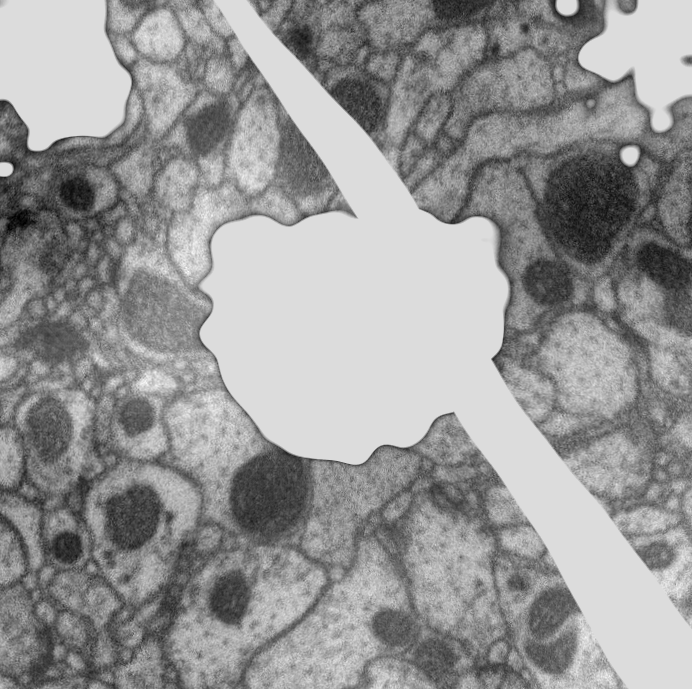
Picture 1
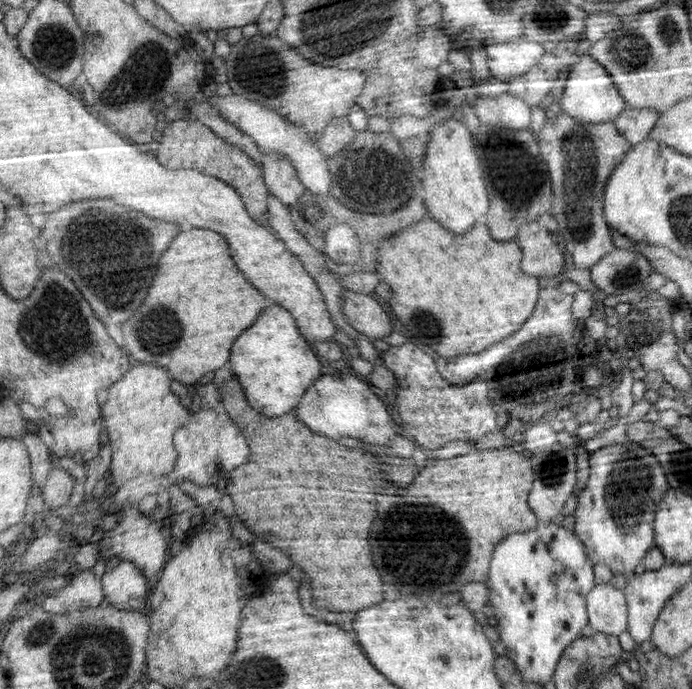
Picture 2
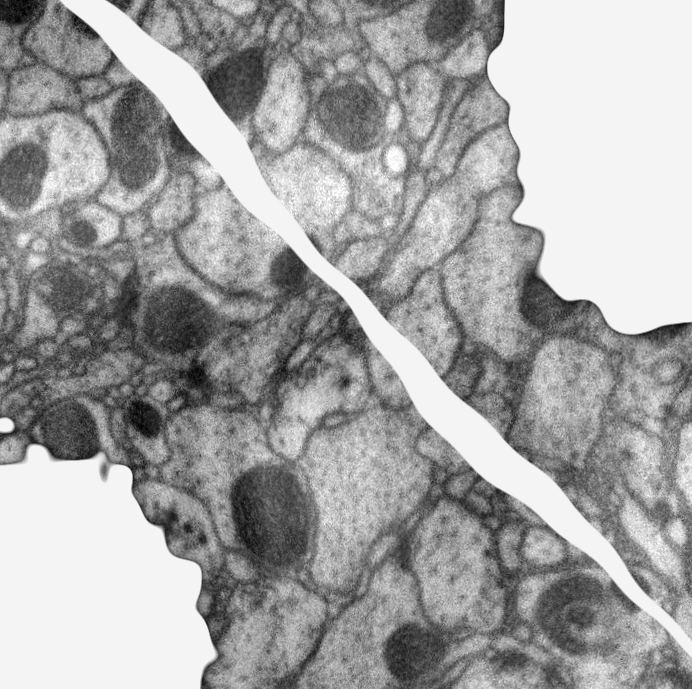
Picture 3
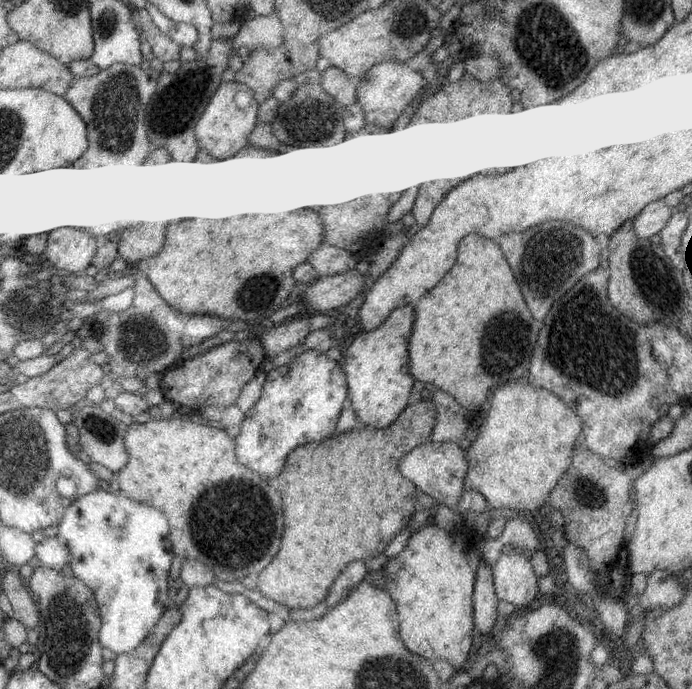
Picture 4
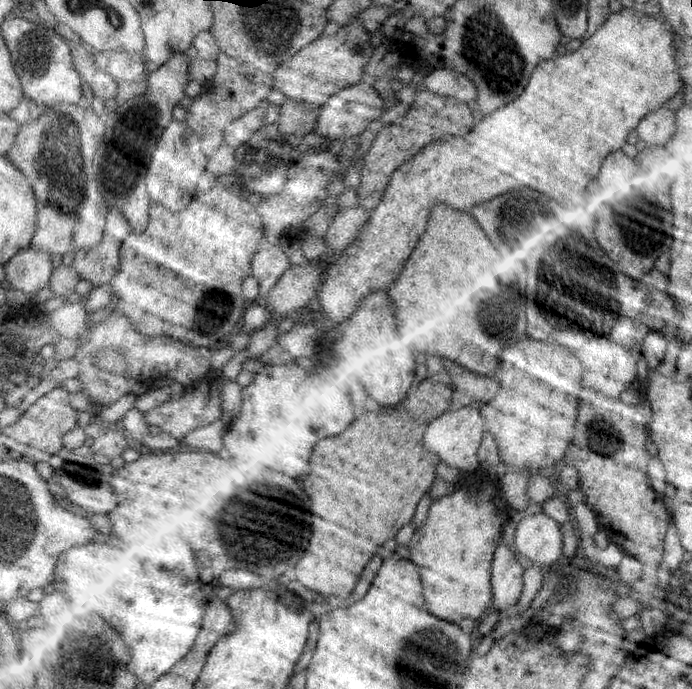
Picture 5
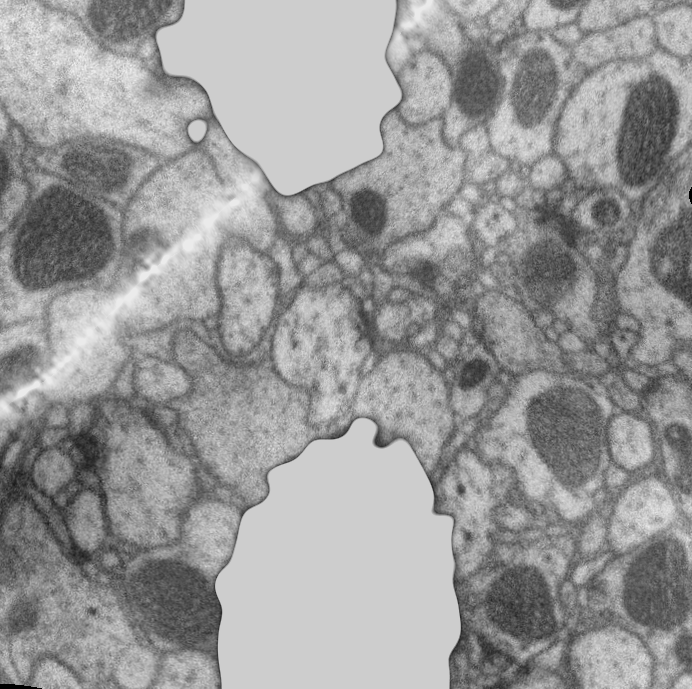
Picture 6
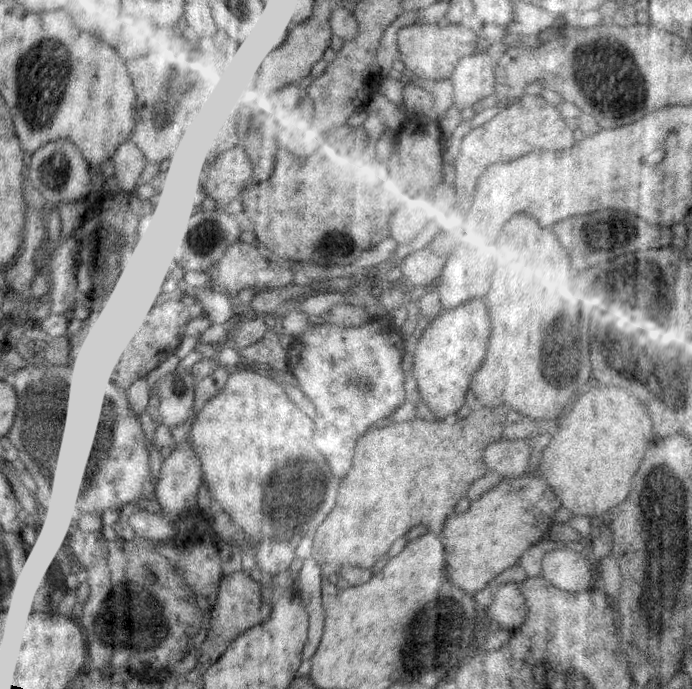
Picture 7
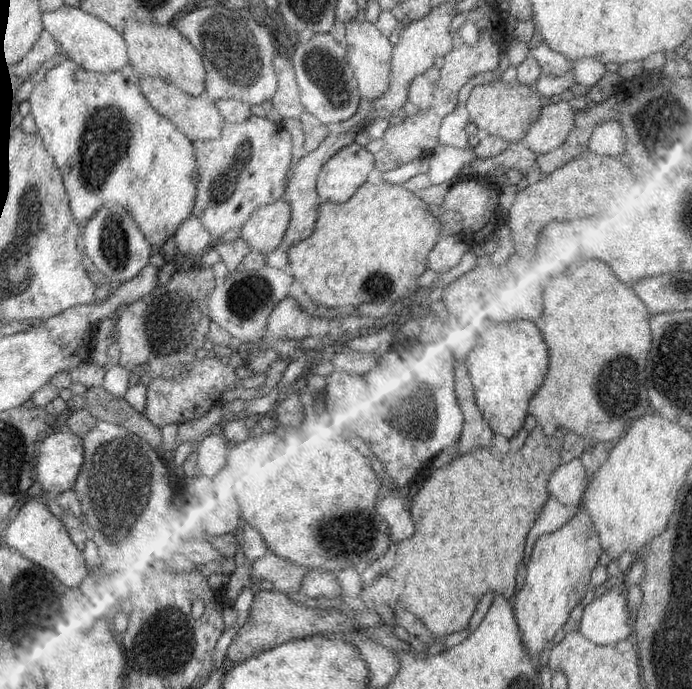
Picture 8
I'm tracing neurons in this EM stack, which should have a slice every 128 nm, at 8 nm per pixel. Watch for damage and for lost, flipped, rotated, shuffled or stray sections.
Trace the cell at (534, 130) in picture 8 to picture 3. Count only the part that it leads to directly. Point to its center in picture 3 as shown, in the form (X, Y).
(419, 90)

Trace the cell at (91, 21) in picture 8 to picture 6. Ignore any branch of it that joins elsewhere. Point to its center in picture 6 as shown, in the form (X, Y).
(684, 31)

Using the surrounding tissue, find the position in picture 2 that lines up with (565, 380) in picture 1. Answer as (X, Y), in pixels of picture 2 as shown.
(166, 428)

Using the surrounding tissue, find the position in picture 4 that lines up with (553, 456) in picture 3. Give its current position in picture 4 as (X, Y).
(506, 500)

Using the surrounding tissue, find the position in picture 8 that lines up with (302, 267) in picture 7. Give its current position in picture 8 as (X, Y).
(336, 318)

